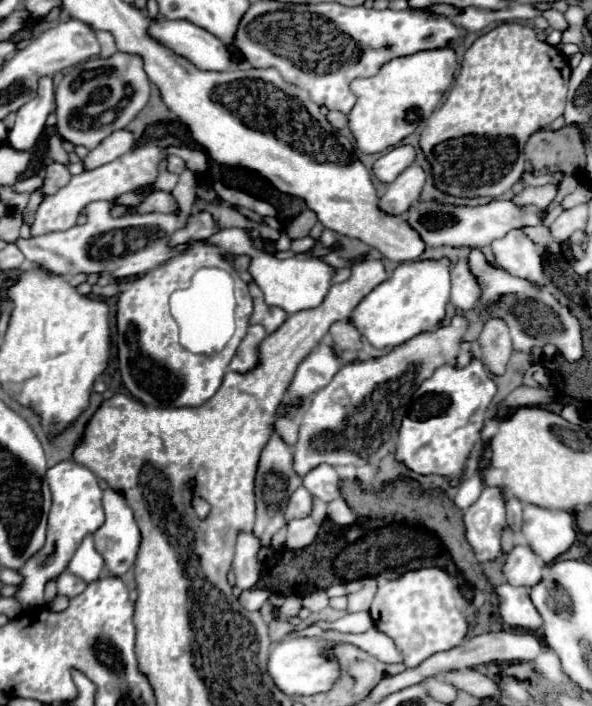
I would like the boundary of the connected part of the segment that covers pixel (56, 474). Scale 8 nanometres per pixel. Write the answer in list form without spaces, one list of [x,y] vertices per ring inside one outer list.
[[[65,460],[47,470],[47,482],[51,486],[53,504],[47,518],[45,546],[39,552],[35,552],[35,556],[31,556],[27,564],[23,564],[23,568],[17,570],[23,576],[23,582],[17,586],[17,592],[13,598],[21,604],[23,610],[43,606],[45,584],[51,580],[57,580],[59,574],[67,568],[81,540],[103,526],[103,504],[101,504],[103,490],[99,488],[97,478],[91,470],[87,470],[85,466],[73,460]]]

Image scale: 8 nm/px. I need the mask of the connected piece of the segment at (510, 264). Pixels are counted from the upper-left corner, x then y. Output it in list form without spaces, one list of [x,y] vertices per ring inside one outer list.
[[[515,228],[503,238],[491,242],[491,252],[495,262],[509,274],[519,278],[529,278],[531,282],[543,284],[541,280],[541,256],[535,244],[525,236],[523,230]]]

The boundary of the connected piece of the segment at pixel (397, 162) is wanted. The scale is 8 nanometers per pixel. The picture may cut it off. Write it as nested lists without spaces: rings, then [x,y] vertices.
[[[397,146],[383,154],[375,164],[373,164],[373,174],[379,182],[391,184],[405,168],[409,168],[415,160],[415,148],[411,146]]]

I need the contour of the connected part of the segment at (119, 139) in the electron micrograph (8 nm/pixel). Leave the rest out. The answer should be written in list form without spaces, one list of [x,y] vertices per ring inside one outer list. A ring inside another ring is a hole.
[[[117,130],[87,154],[87,158],[83,160],[83,170],[93,170],[97,166],[113,162],[115,158],[127,154],[131,148],[133,148],[133,134],[127,130]]]

